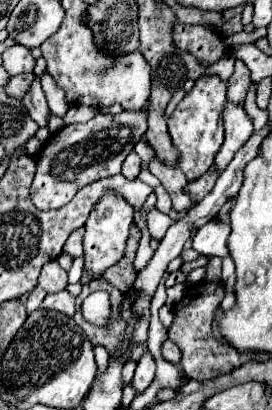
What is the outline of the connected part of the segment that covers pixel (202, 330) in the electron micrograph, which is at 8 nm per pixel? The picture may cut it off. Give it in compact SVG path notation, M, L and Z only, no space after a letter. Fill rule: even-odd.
M199 282L195 286L189 286L187 296L177 304L175 318L169 326L169 340L173 340L181 348L183 358L181 358L179 366L191 380L203 382L203 380L215 378L219 374L229 374L231 370L235 370L239 366L239 352L235 352L235 348L231 348L231 346L221 344L219 340L215 340L213 330L211 330L213 312L221 304L223 294L225 294L225 290L223 290L221 282Z

